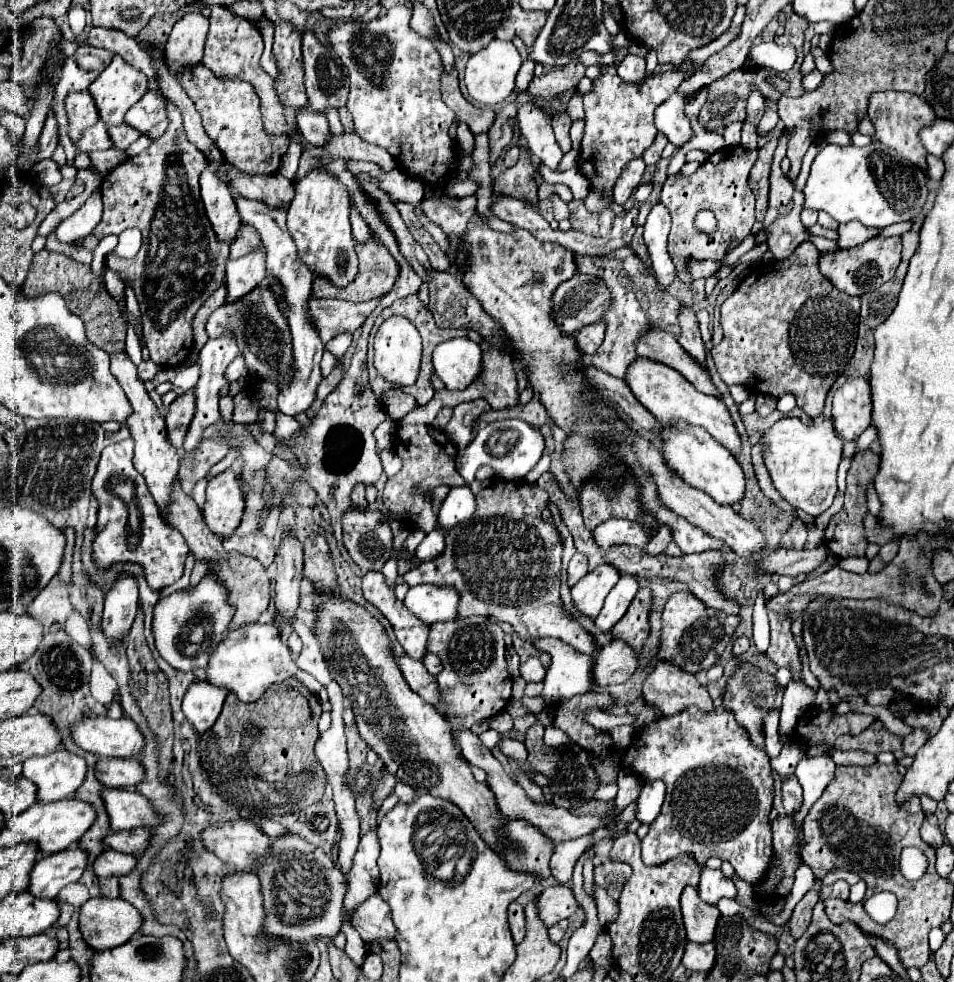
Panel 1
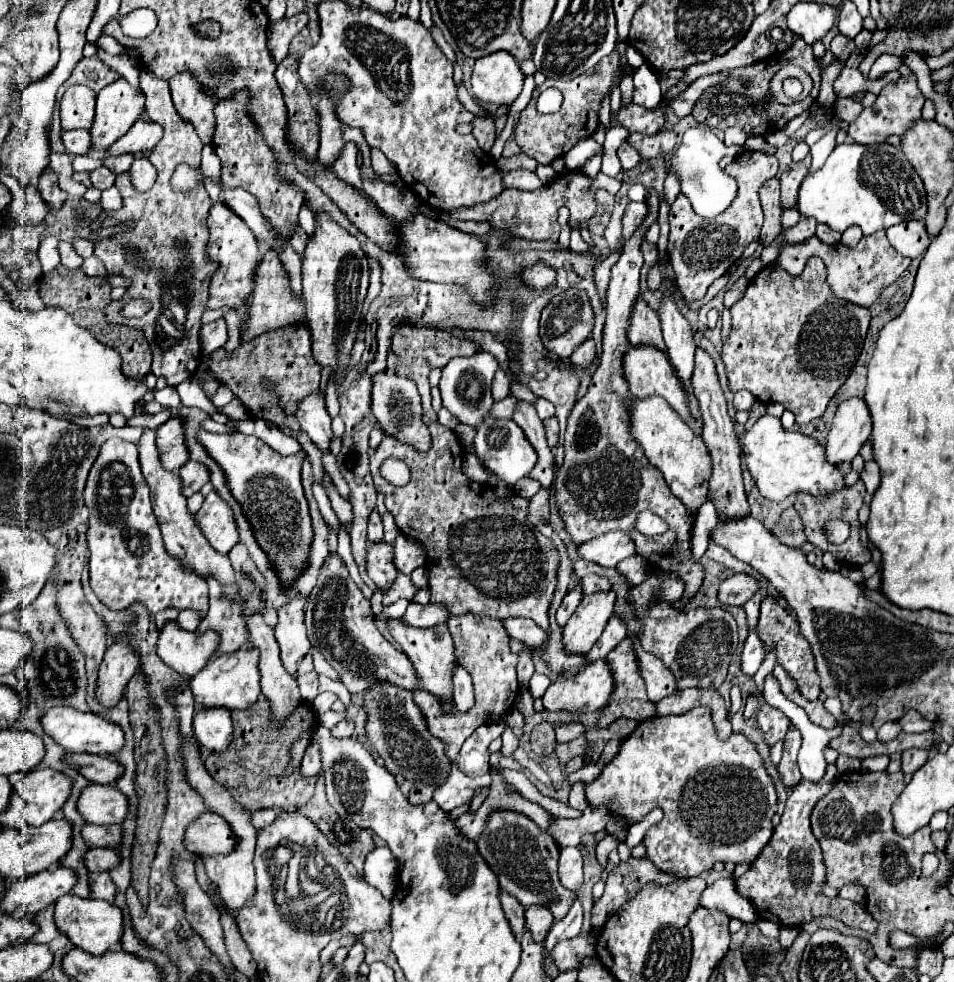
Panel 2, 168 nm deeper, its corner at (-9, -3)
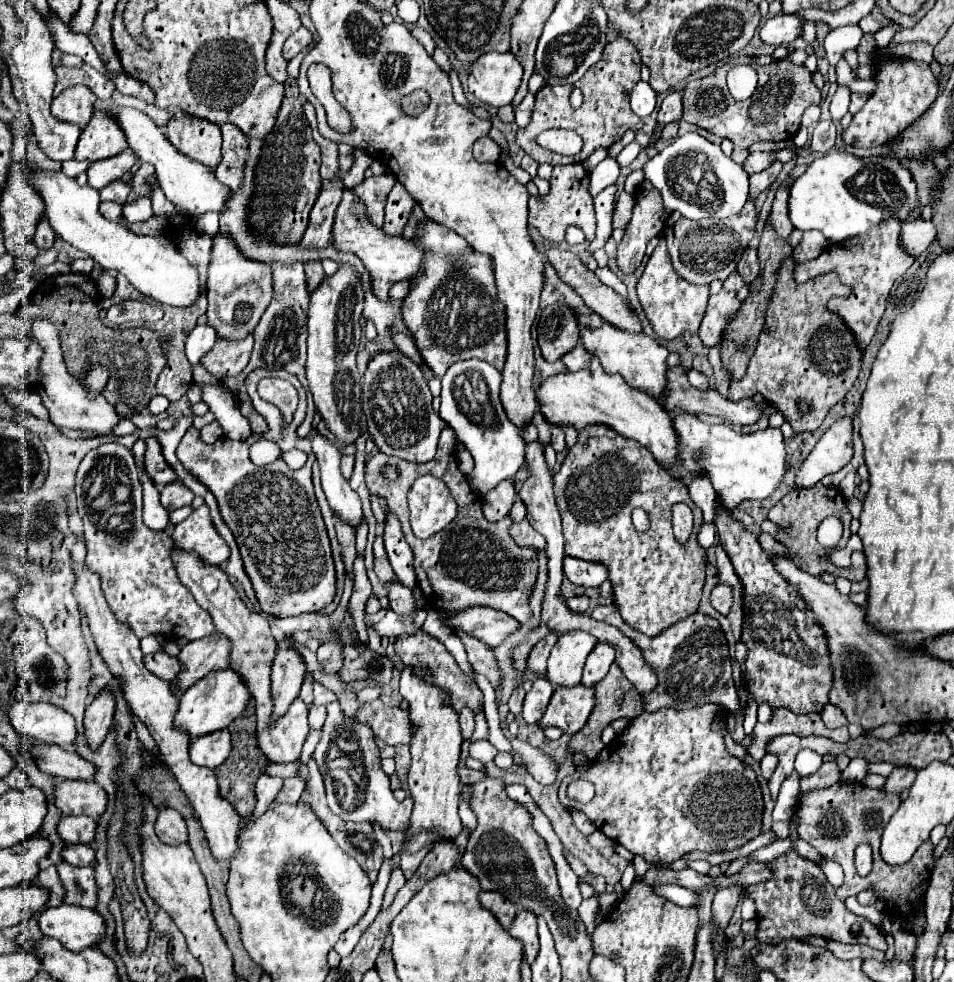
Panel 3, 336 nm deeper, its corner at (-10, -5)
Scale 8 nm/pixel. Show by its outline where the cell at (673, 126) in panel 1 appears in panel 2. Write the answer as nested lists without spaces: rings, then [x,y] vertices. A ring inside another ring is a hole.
[[[689,128],[683,134],[683,140],[679,148],[671,154],[671,172],[677,174],[681,180],[681,194],[685,194],[695,210],[695,214],[701,214],[703,218],[715,218],[723,210],[727,210],[737,196],[737,182],[735,178],[727,176],[725,170],[719,166],[721,158],[727,154],[725,144],[709,132],[703,132],[699,128]]]

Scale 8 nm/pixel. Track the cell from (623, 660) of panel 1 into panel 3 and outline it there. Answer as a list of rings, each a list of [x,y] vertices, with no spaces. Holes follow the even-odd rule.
[[[584,684],[558,686],[550,698],[542,726],[558,726],[566,734],[576,734],[592,714],[596,704],[596,690]]]

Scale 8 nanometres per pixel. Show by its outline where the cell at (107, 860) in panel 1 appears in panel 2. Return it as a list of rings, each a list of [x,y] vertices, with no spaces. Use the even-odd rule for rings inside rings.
[[[89,848],[83,856],[83,862],[89,872],[103,872],[119,866],[119,854],[109,848]]]

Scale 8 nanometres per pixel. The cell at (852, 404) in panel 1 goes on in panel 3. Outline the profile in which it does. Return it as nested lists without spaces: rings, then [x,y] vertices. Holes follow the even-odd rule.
[[[852,416],[836,420],[818,440],[808,458],[802,462],[802,468],[796,476],[796,486],[798,488],[814,486],[814,482],[820,482],[822,476],[834,474],[840,468],[844,468],[854,454],[852,432],[854,432]]]

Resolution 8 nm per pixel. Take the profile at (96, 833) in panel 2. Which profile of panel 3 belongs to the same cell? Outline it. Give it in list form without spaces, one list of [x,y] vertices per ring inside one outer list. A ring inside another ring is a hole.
[[[64,816],[58,824],[58,834],[68,844],[90,844],[96,836],[96,820],[90,816]]]

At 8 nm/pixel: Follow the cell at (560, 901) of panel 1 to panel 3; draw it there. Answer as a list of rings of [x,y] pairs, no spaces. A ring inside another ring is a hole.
[[[520,910],[516,914],[516,920],[510,928],[510,934],[518,940],[524,942],[524,954],[526,954],[526,960],[532,964],[534,958],[538,956],[538,950],[540,950],[540,944],[538,944],[538,924],[536,924],[536,914],[534,912],[526,912],[526,910]]]

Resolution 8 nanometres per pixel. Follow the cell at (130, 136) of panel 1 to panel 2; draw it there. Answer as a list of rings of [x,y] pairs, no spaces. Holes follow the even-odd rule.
[[[121,154],[121,156],[111,156],[111,158],[105,158],[105,166],[117,176],[117,174],[123,174],[131,168],[131,162],[133,162],[133,154]]]

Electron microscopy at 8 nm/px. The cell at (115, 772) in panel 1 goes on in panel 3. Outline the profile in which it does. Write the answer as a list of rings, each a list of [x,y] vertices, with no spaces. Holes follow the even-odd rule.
[[[34,746],[32,756],[38,768],[46,774],[64,780],[92,780],[96,774],[96,766],[76,752],[68,752],[60,746]]]

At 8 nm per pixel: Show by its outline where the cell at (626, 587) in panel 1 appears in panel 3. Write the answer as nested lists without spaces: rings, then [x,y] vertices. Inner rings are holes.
[[[598,642],[594,646],[594,650],[590,652],[586,666],[584,666],[584,676],[582,676],[582,684],[586,686],[594,686],[598,680],[602,680],[602,676],[606,676],[610,664],[614,662],[614,646],[608,642]]]

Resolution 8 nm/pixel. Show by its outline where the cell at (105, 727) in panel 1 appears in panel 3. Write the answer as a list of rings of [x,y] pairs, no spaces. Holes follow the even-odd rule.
[[[16,702],[8,708],[8,716],[20,736],[30,736],[40,744],[56,744],[76,752],[76,722],[66,710],[48,702]]]

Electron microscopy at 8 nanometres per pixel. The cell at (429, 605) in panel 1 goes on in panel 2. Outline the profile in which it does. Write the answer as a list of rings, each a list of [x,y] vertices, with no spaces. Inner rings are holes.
[[[411,602],[405,614],[401,616],[401,622],[405,622],[405,626],[411,626],[411,628],[431,628],[439,622],[445,622],[447,618],[449,618],[447,610],[439,604],[421,606],[417,602]]]

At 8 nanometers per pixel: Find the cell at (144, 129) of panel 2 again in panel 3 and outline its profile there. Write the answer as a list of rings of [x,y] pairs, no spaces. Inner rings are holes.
[[[126,148],[122,150],[120,154],[108,158],[108,160],[96,160],[90,164],[88,168],[88,184],[96,190],[104,188],[106,184],[110,184],[112,180],[118,180],[122,178],[134,164],[136,164],[138,156],[132,148]]]

